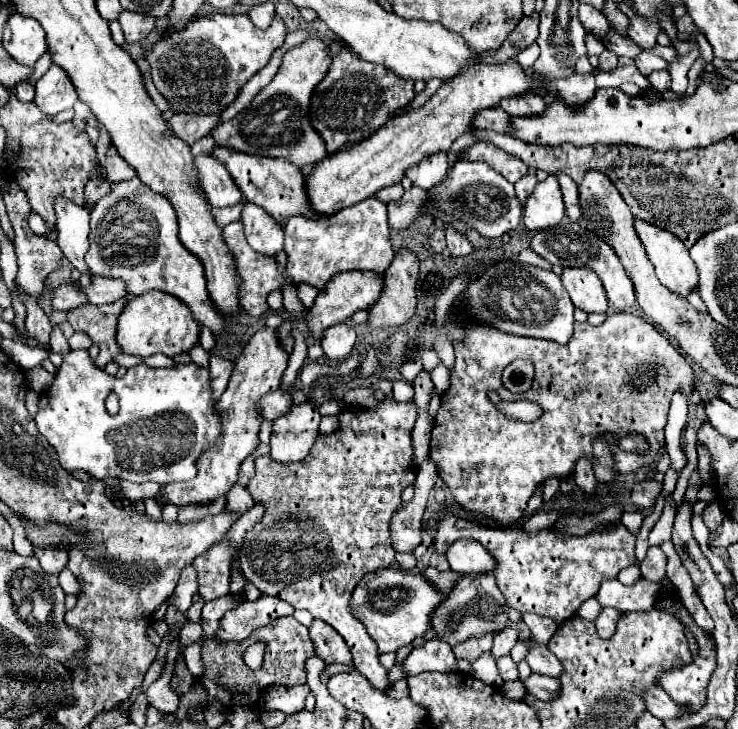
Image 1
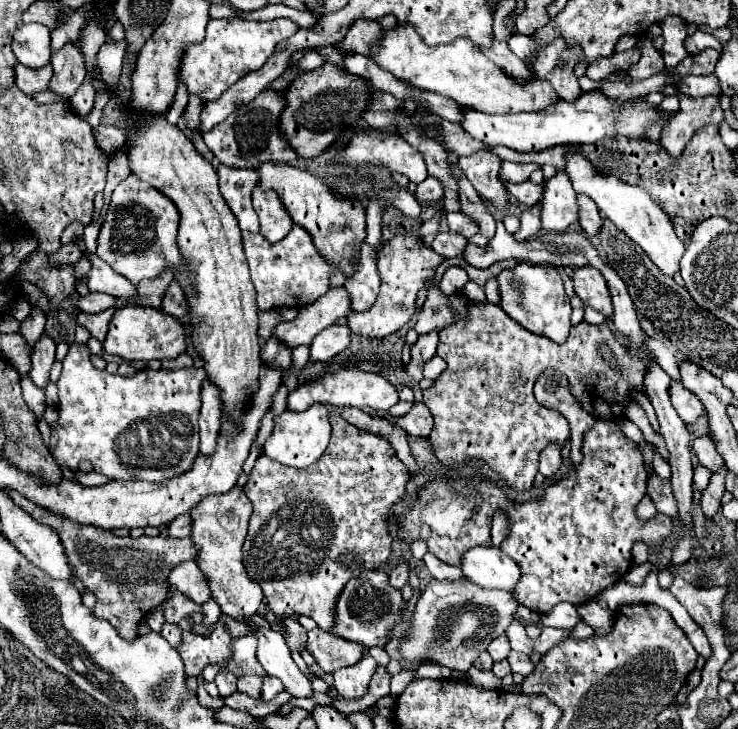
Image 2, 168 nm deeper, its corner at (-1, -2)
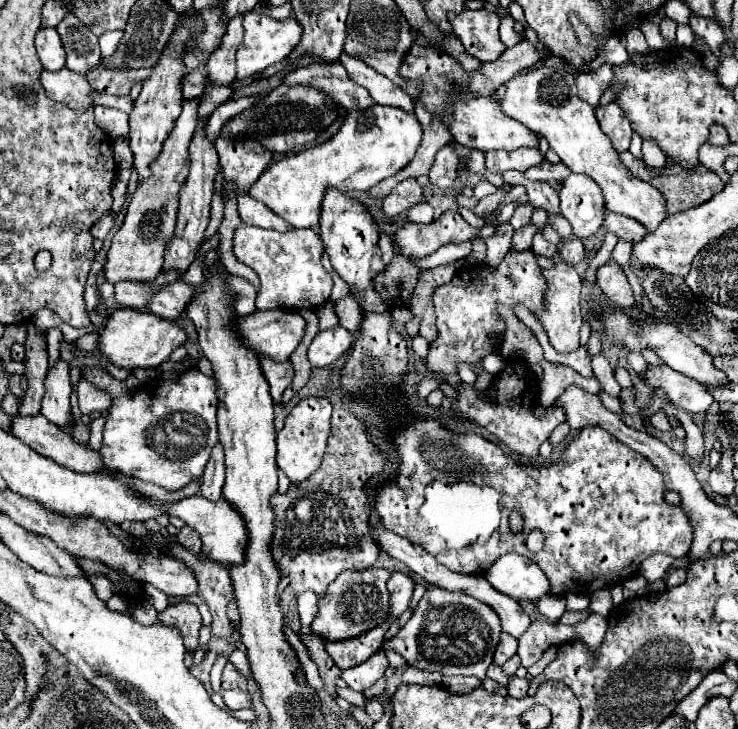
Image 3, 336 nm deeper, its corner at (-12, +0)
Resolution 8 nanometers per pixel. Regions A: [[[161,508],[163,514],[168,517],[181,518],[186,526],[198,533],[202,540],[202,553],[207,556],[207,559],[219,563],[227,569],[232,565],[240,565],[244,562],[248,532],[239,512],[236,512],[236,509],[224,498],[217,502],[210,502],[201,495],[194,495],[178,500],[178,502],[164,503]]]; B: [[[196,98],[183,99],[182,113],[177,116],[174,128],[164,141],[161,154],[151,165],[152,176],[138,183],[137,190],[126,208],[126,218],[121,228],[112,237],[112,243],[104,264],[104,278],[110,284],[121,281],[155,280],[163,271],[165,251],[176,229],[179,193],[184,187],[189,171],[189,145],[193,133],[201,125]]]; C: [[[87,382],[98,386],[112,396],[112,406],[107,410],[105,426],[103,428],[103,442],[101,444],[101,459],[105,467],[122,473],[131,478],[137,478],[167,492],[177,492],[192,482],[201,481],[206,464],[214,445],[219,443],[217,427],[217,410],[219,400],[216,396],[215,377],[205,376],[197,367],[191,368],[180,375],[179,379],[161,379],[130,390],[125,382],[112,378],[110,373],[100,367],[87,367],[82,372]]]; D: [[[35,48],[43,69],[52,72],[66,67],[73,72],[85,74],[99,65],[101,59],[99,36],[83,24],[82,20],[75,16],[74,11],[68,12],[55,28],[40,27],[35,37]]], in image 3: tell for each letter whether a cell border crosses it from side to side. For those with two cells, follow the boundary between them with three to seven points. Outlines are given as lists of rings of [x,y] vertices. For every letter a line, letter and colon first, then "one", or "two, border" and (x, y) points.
A: one
B: one
C: one
D: two, border (55, 28), (66, 54), (65, 66)

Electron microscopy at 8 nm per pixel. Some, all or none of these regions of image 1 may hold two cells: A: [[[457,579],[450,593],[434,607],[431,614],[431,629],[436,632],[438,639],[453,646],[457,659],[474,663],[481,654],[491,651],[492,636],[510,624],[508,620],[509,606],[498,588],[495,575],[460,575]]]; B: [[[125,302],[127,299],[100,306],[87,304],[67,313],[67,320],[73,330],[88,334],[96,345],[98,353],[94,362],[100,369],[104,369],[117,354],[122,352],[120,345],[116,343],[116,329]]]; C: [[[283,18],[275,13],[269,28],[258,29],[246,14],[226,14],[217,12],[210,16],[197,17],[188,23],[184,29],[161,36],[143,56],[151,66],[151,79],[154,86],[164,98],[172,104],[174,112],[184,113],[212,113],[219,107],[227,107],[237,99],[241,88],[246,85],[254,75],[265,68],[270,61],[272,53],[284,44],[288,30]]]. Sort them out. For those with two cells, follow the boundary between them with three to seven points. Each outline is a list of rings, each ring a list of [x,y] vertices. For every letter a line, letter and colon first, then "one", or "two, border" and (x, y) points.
A: two, border (491, 636), (489, 634), (475, 636), (453, 647)
B: one
C: one

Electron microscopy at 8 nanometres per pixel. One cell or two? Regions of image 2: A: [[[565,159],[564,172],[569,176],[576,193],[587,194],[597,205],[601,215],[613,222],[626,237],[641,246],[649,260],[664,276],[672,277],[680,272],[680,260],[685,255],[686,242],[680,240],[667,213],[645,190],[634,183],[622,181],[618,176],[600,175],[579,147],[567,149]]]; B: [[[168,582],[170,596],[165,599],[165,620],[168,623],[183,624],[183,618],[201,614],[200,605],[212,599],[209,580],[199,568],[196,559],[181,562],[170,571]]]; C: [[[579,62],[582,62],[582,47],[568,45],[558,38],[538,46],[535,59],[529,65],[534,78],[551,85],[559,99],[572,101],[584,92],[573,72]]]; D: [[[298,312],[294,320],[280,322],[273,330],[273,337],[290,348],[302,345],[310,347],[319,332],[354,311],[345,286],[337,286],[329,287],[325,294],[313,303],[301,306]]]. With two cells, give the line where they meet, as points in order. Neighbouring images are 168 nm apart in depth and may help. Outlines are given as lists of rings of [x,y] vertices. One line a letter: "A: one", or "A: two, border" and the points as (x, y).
A: one
B: two, border (170, 589), (175, 588), (199, 605)
C: one
D: one

